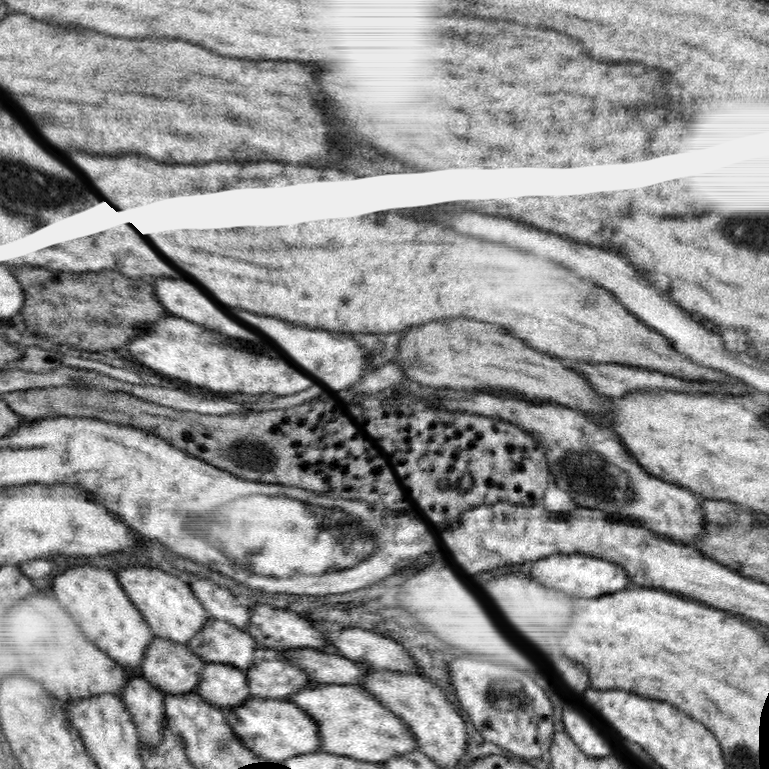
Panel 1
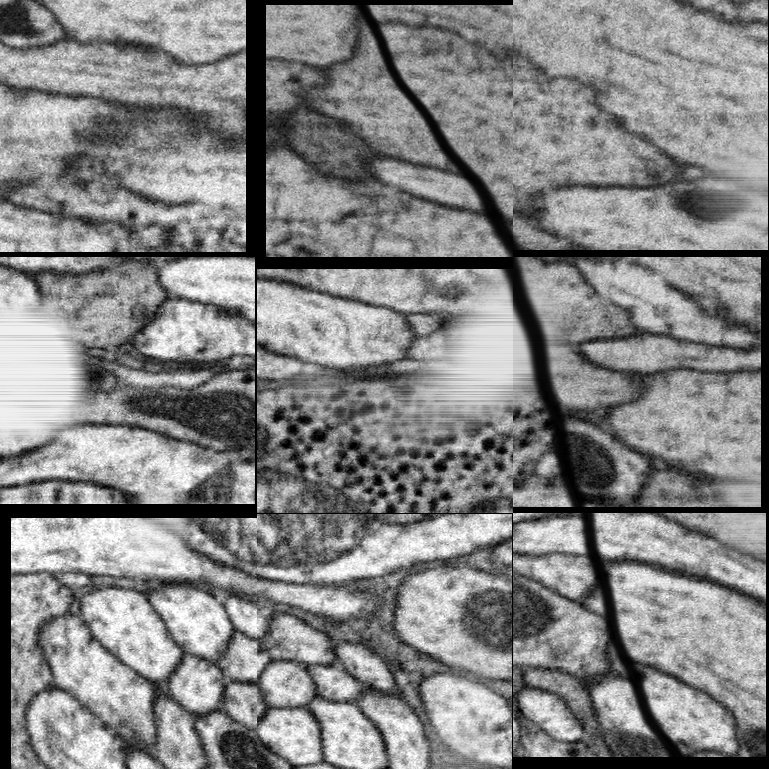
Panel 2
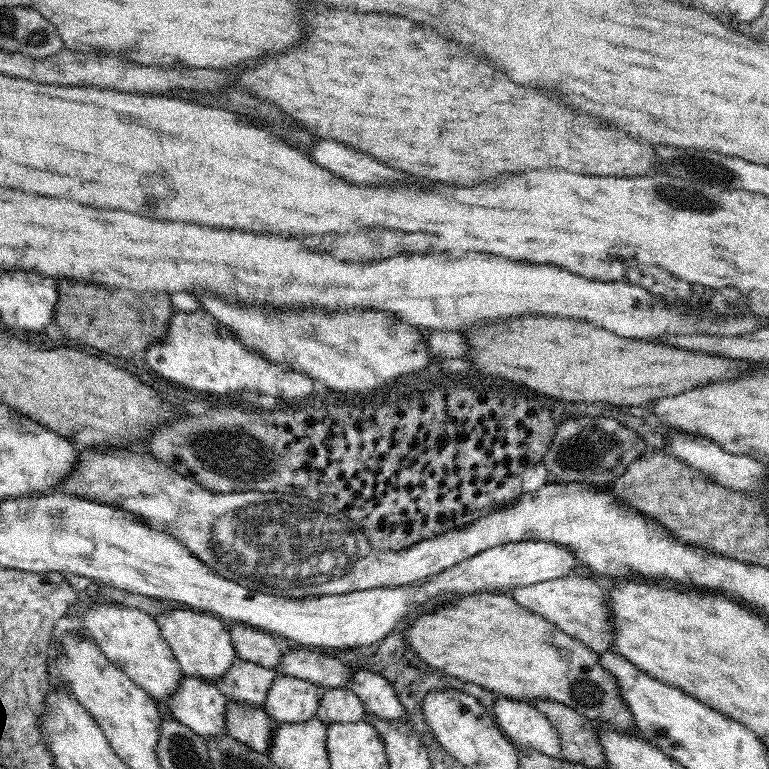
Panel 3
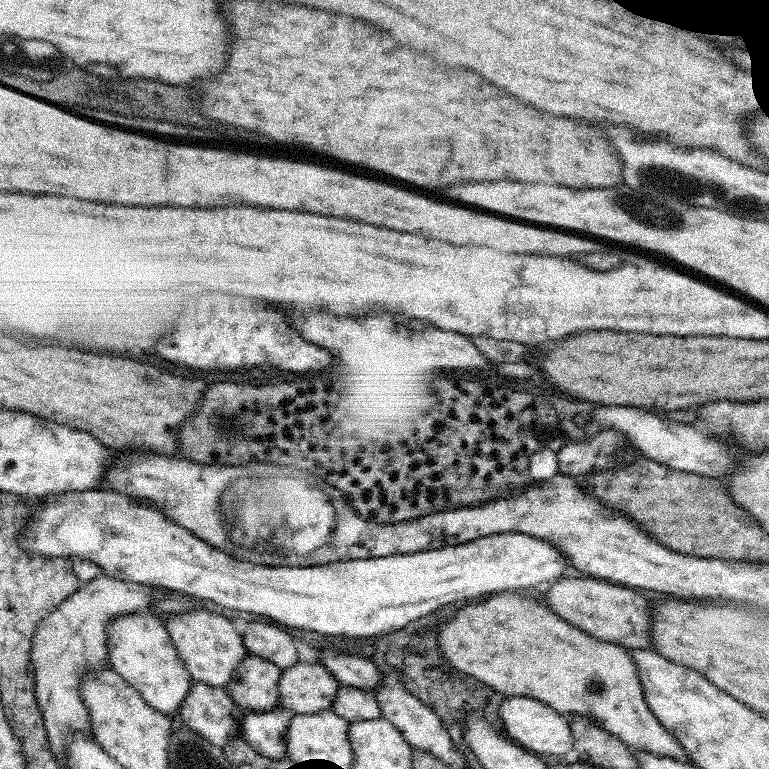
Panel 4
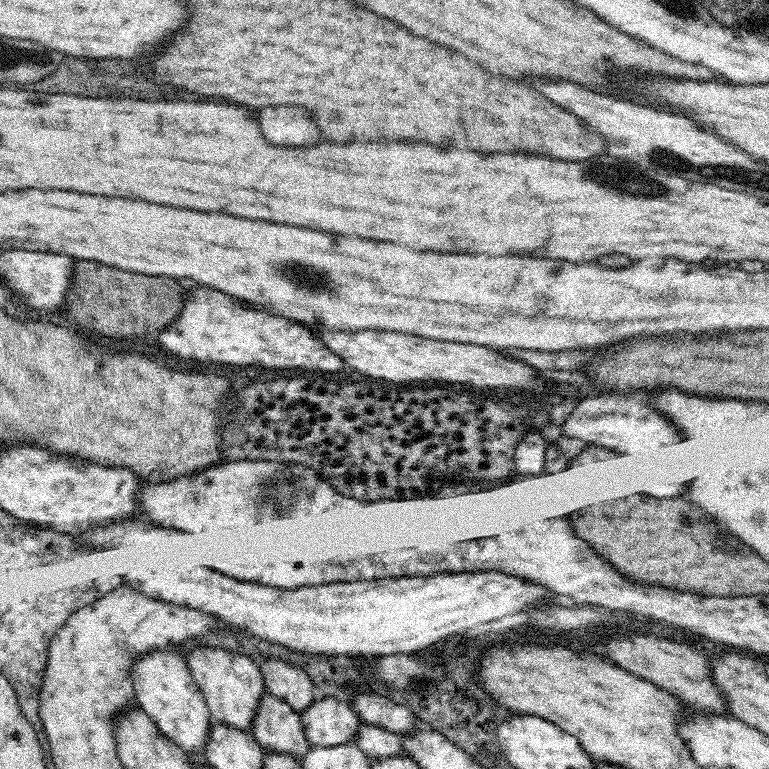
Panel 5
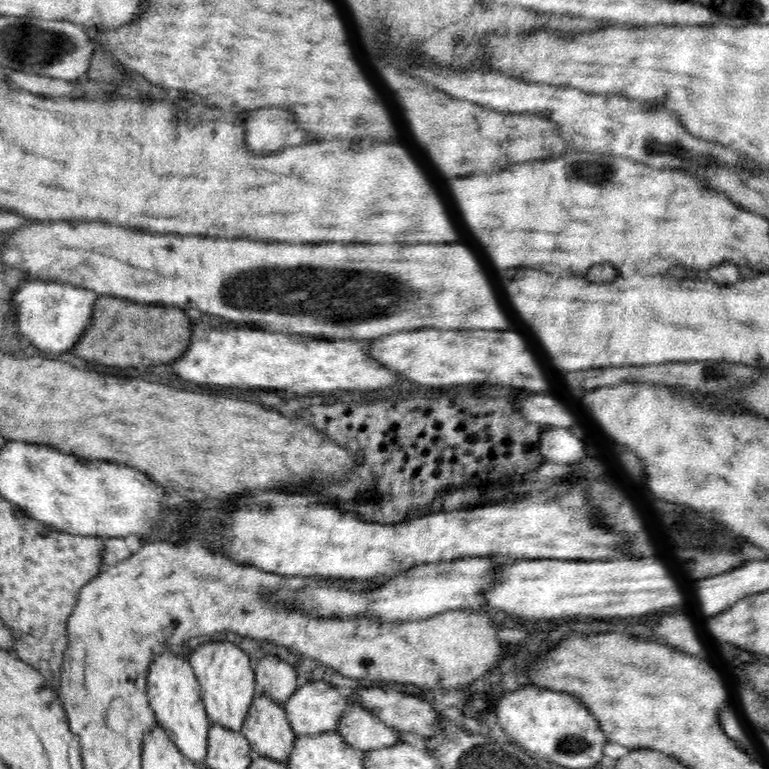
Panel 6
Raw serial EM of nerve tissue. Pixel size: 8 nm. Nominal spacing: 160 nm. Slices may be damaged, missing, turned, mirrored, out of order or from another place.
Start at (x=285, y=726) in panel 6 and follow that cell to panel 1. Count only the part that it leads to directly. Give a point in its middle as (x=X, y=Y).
(x=221, y=643)

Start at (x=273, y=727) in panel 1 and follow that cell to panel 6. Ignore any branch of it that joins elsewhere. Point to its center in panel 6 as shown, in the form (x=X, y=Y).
(x=324, y=763)

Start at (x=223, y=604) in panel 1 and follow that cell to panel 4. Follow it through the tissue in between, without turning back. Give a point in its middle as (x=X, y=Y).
(x=264, y=641)

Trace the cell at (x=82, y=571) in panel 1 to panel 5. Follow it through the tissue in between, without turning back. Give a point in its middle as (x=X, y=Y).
(x=165, y=690)

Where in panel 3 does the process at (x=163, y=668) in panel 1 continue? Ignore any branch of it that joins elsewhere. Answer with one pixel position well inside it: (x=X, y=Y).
(x=199, y=705)

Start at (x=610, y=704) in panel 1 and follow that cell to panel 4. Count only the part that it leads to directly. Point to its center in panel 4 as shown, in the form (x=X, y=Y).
(x=723, y=737)

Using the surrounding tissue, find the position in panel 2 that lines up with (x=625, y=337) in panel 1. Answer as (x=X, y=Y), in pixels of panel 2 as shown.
(x=596, y=313)

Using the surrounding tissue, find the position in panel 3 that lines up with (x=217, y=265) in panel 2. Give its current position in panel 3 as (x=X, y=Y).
(x=210, y=278)

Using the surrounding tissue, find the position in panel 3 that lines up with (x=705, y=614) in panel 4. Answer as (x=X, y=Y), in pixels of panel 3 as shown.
(x=698, y=625)

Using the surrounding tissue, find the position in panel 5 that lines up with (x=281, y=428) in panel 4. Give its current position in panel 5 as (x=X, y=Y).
(x=272, y=415)

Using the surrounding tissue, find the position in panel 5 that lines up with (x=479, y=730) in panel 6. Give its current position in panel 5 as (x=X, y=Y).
(x=479, y=752)

